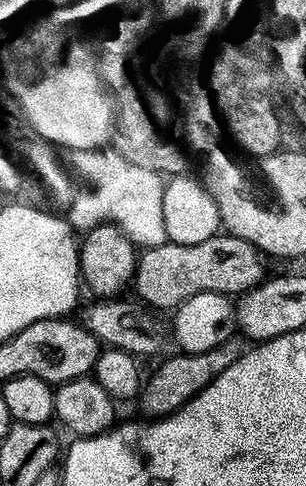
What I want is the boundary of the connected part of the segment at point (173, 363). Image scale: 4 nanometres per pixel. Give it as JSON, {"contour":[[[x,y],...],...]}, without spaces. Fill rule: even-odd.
{"contour":[[[233,336],[227,338],[222,344],[218,344],[218,348],[210,348],[210,352],[198,352],[197,354],[176,352],[173,358],[166,359],[152,375],[147,375],[138,395],[140,410],[144,413],[141,415],[152,420],[159,420],[175,414],[194,396],[201,394],[213,380],[222,376],[222,372],[226,372],[230,364],[237,362],[249,346],[249,339],[243,336]]]}

